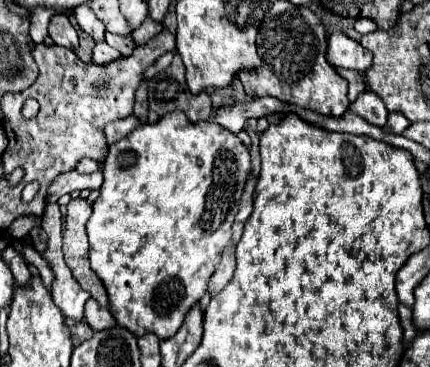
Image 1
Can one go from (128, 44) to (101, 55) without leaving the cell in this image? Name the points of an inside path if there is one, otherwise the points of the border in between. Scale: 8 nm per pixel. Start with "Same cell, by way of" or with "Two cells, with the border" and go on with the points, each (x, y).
Two cells, with the border (104, 39), (107, 41), (107, 44), (109, 44), (109, 46), (112, 46), (113, 48), (115, 48), (115, 50), (118, 50), (122, 54), (122, 57)

